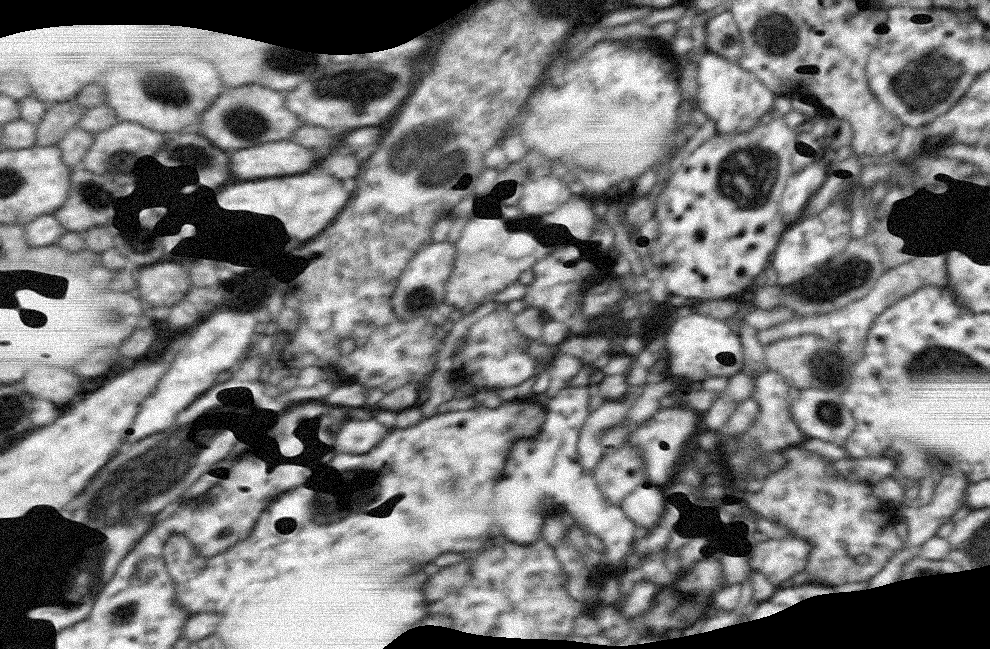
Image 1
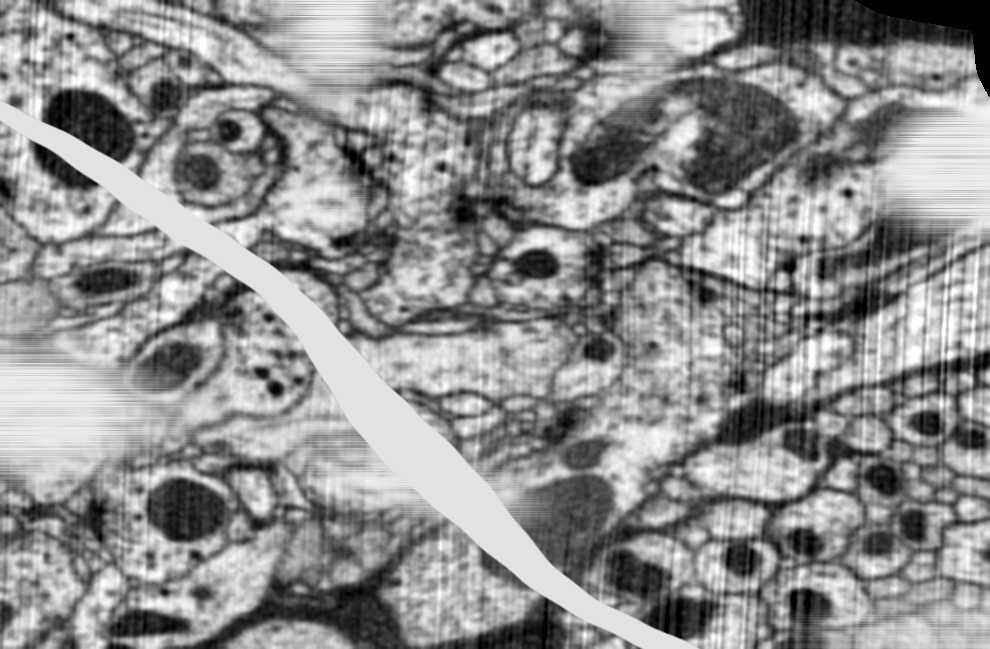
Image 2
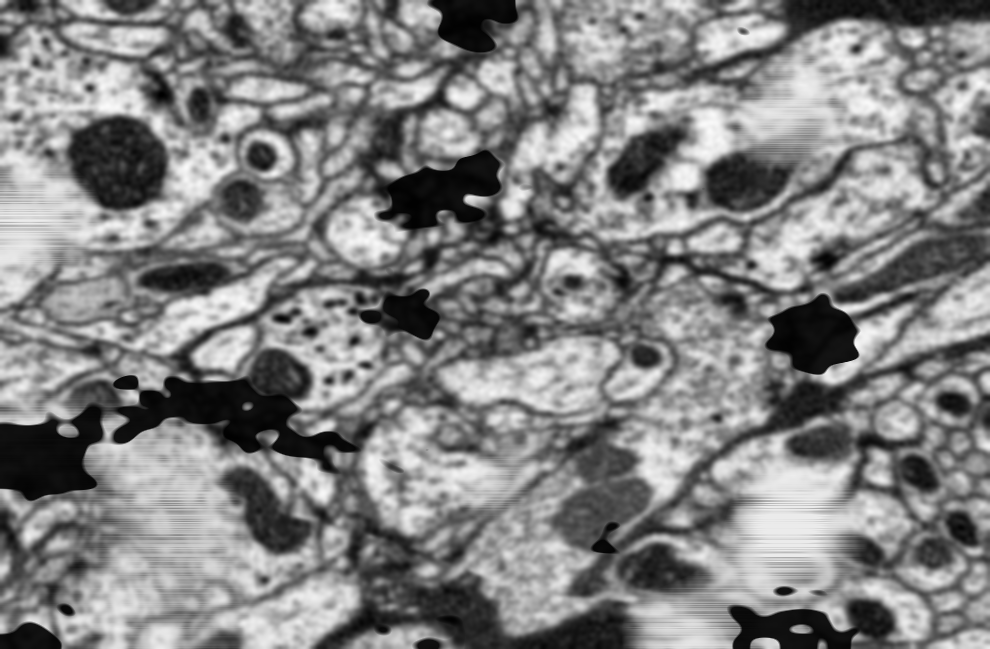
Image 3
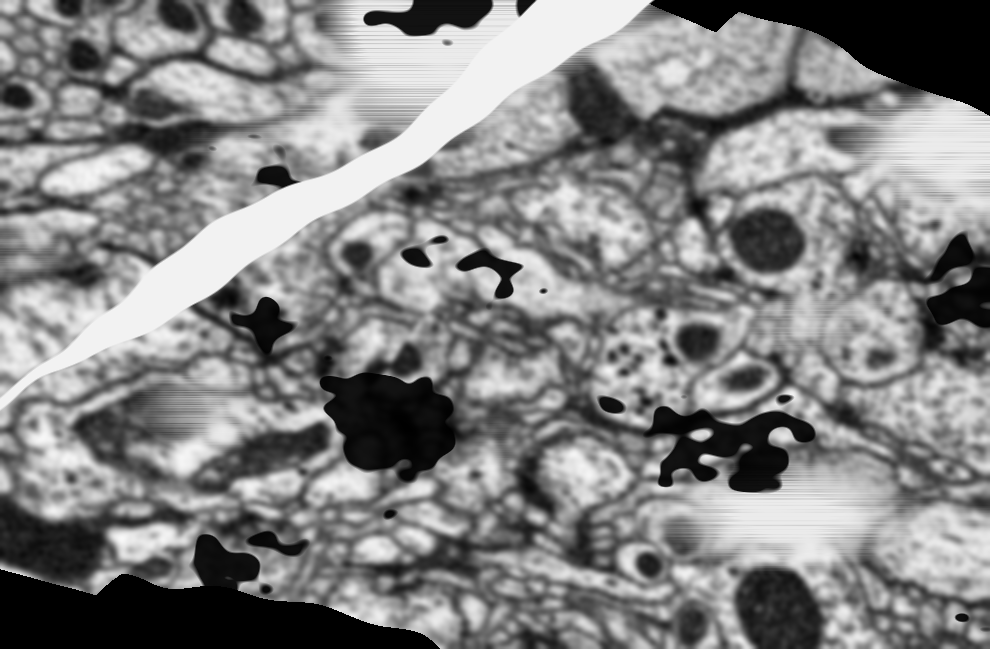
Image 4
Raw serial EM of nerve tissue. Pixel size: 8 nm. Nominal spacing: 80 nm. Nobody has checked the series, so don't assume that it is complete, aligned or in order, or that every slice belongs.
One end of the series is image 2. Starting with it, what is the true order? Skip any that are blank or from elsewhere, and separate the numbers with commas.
2, 4, 3, 1

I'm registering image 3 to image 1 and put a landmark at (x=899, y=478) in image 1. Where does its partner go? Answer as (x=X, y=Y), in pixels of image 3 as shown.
(x=205, y=74)

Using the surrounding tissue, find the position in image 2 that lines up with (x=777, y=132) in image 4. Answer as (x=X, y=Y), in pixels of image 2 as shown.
(x=202, y=614)

